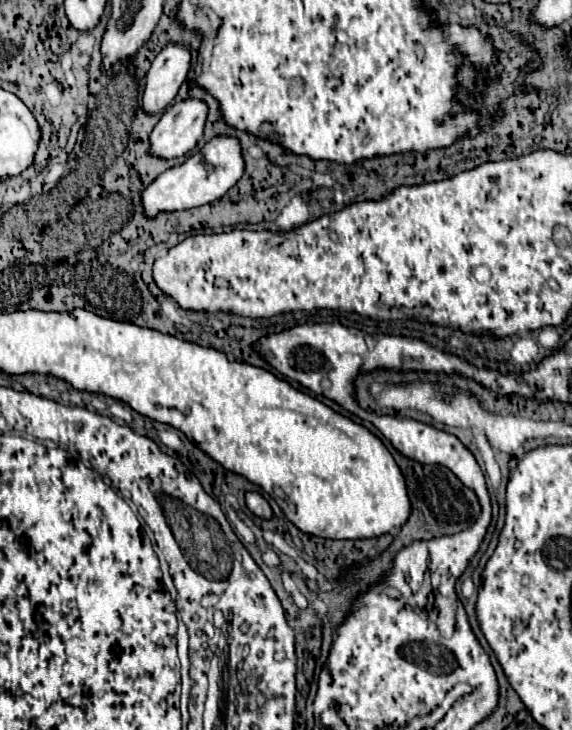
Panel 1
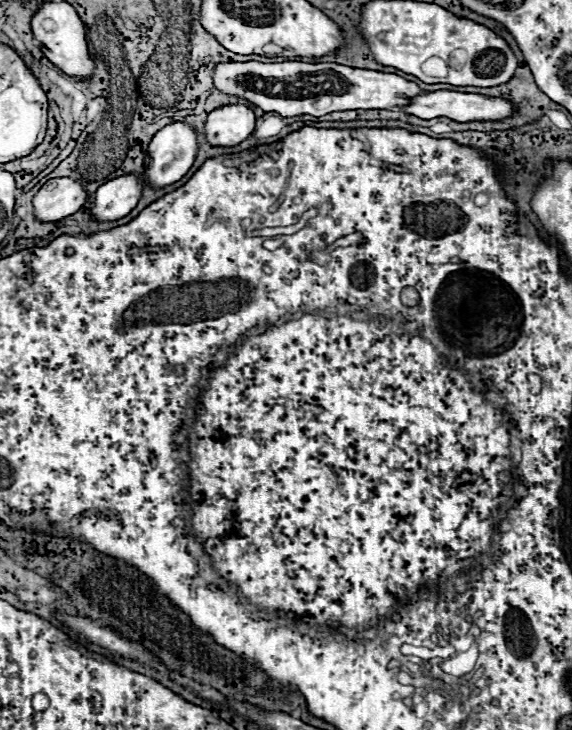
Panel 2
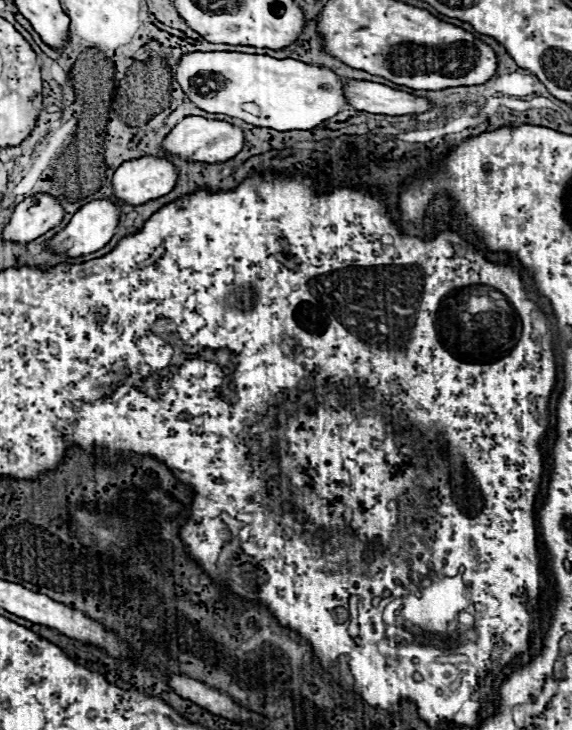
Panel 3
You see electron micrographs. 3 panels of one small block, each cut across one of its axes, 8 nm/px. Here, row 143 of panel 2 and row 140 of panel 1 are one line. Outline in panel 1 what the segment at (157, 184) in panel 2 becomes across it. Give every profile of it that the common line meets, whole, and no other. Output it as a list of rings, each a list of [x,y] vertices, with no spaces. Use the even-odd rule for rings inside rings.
[[[186,98],[172,104],[150,134],[150,150],[158,158],[178,158],[202,138],[208,116],[206,102]]]

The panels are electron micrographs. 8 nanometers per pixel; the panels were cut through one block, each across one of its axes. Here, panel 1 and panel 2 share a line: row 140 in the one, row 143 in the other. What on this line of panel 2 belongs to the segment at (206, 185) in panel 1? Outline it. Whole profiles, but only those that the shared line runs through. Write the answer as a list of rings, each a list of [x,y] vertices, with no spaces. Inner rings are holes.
[[[242,104],[222,106],[208,114],[204,122],[204,136],[210,146],[232,148],[254,132],[256,116]]]

